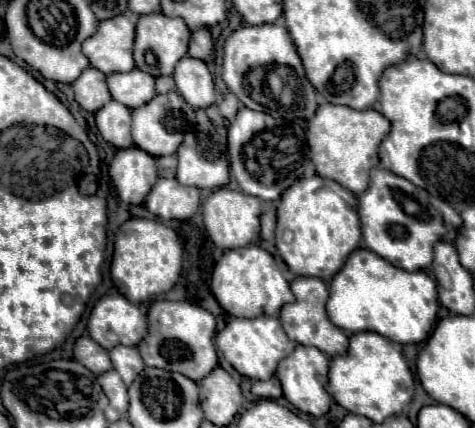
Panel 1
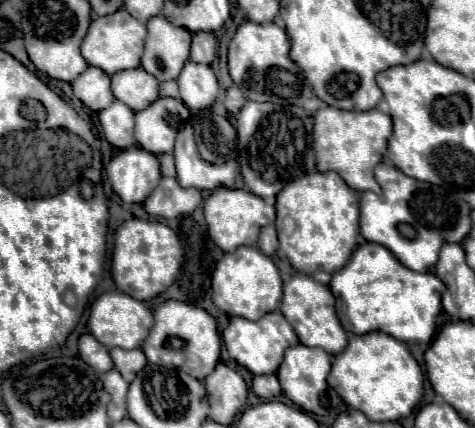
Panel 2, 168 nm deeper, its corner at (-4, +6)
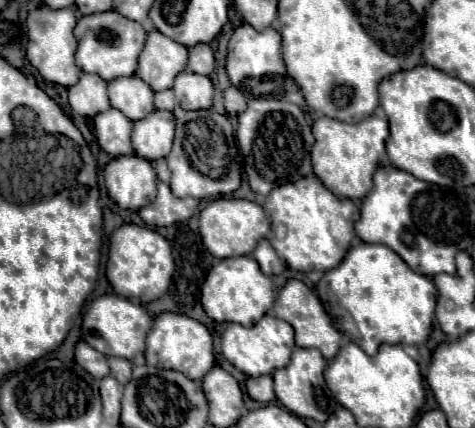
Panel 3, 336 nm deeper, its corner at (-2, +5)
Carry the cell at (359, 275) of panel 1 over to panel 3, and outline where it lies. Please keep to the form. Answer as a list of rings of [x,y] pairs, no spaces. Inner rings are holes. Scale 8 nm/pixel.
[[[359,243],[347,251],[343,261],[325,273],[329,289],[361,331],[361,349],[375,355],[381,343],[421,345],[433,329],[437,289],[431,277],[415,273],[409,265],[385,245]]]

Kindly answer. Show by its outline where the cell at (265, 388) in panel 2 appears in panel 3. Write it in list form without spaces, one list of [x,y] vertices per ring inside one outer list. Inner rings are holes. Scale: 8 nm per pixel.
[[[263,375],[263,377],[255,377],[255,379],[247,379],[245,383],[247,393],[251,399],[259,401],[259,403],[271,403],[275,401],[275,391],[273,391],[273,377],[271,375]]]

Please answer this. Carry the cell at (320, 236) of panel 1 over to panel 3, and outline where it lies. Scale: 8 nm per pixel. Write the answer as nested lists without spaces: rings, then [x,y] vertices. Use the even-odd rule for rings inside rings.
[[[303,177],[295,183],[273,189],[265,201],[265,213],[273,223],[269,241],[277,255],[291,269],[303,273],[312,270],[325,272],[339,265],[355,235],[355,223],[359,221],[359,207],[355,201],[335,197],[317,177]]]

